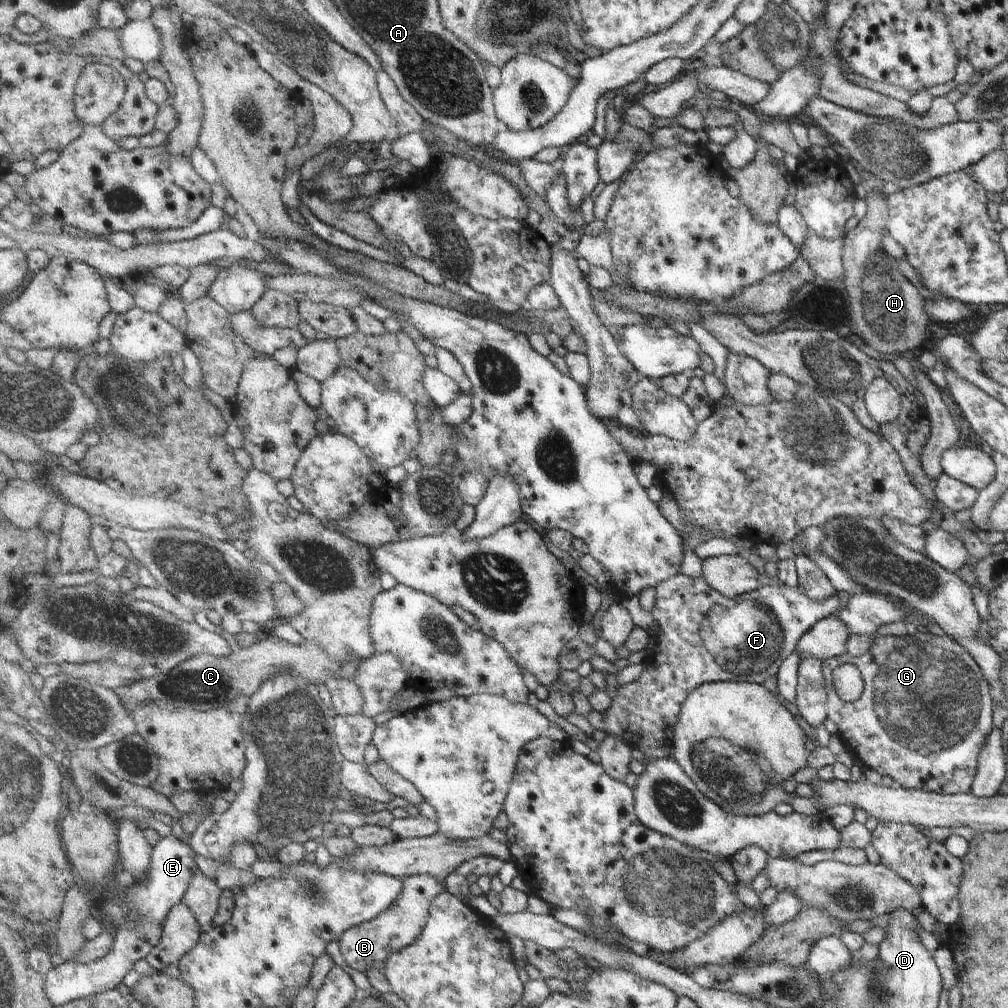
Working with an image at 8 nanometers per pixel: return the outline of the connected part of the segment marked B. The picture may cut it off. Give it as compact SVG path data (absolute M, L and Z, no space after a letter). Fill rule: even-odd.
M428 874L406 877L404 892L391 908L387 908L372 921L365 921L346 930L338 944L347 968L358 970L368 979L367 972L369 970L385 972L385 966L393 952L406 946L413 946L423 934L423 925L429 918L429 908L431 908L433 898L437 898L441 892L446 890L440 880L439 877Z

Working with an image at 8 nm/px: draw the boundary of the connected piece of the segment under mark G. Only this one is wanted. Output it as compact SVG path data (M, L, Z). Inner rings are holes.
M914 631L909 636L879 636L875 635L871 648L867 650L867 654L863 656L853 657L847 654L840 654L836 657L829 657L827 660L821 661L821 674L825 680L825 694L826 694L826 718L829 718L836 726L836 734L841 740L845 749L853 756L857 756L861 760L861 764L865 769L871 769L879 776L889 776L898 786L907 789L919 789L928 793L941 793L943 795L967 794L971 790L971 781L973 780L976 764L977 754L981 750L981 746L985 744L985 738L991 730L991 706L993 701L990 696L989 686L981 674L975 661L967 654L964 648L961 648L954 640L951 640L947 635L942 634L939 637L930 635L924 632ZM841 664L850 664L855 666L861 674L863 682L863 692L861 696L853 702L841 702L833 690L833 680L831 680L831 672L841 666Z

